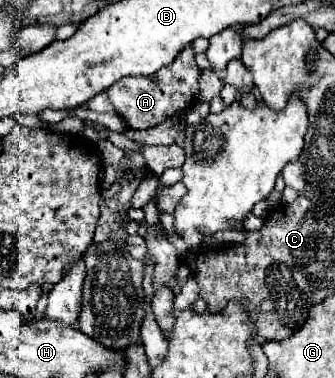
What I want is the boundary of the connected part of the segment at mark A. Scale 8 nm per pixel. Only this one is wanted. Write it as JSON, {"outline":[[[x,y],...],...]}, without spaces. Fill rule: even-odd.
{"outline":[[[185,47],[185,51],[181,51],[181,55],[177,55],[169,67],[163,67],[161,71],[145,77],[119,79],[113,83],[113,87],[109,87],[107,95],[113,109],[127,121],[131,129],[151,129],[189,109],[197,101],[199,75],[201,69],[195,63],[195,53],[191,47]]]}

